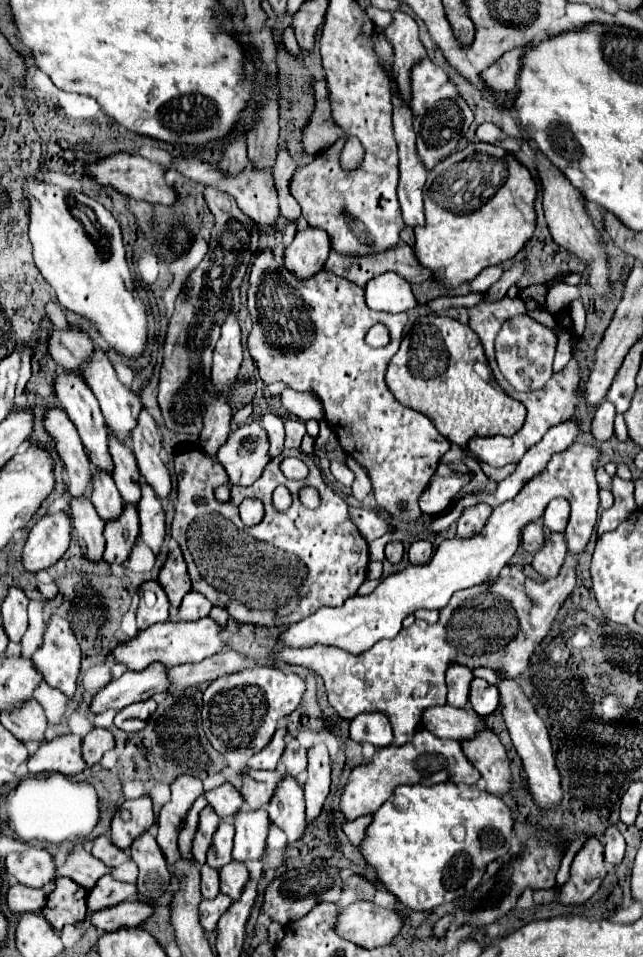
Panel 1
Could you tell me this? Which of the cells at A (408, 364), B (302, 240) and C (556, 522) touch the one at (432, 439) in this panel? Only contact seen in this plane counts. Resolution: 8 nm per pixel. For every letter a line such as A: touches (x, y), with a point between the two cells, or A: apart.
A: touches (405, 405)
B: touches (300, 277)
C: apart

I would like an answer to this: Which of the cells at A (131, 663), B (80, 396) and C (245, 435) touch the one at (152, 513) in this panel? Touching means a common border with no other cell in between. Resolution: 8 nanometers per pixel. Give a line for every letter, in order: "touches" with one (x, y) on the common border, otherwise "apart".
A: apart
B: apart
C: apart

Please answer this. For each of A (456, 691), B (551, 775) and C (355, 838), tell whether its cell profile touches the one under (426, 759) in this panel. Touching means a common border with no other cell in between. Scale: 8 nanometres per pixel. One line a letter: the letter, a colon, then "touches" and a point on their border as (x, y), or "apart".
A: apart
B: apart
C: touches (358, 817)

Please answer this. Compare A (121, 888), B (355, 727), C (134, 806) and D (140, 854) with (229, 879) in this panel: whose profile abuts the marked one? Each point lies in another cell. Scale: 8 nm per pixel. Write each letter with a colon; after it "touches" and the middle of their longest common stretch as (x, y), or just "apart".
A: apart
B: apart
C: apart
D: apart

